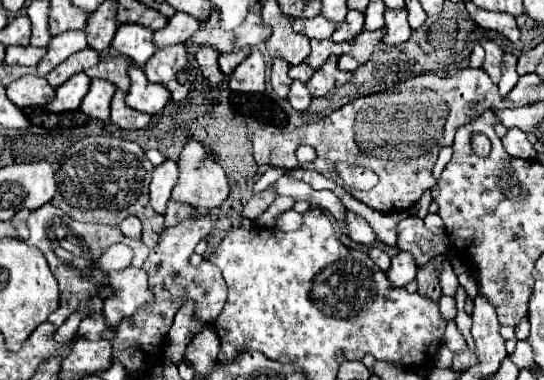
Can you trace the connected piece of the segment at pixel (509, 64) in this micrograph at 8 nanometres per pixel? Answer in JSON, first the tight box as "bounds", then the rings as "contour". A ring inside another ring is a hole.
{"bounds":[498,54,520,94],"contour":[[[504,54],[504,58],[502,58],[502,80],[498,82],[500,94],[508,94],[520,78],[516,72],[516,62],[518,62],[518,58],[514,54]]]}

